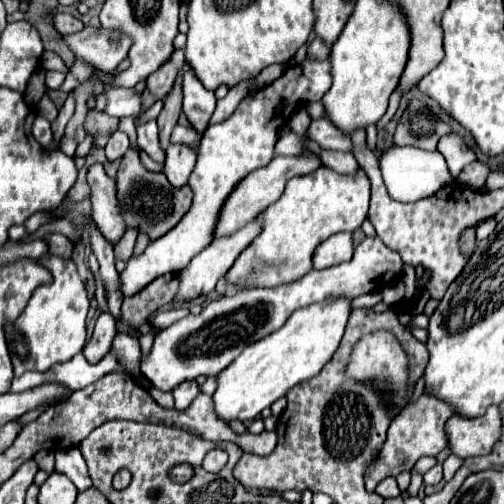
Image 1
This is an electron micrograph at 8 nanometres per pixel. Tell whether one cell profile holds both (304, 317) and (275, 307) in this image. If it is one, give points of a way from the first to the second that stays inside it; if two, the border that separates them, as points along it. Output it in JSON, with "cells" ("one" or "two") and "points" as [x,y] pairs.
{"cells":"two","points":[[256,342],[282,328],[283,324],[293,315],[293,312],[296,312],[299,308],[321,303],[328,298],[338,297]]}

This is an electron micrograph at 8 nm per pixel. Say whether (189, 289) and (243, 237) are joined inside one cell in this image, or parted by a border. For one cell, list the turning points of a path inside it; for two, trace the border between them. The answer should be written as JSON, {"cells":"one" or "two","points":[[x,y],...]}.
{"cells":"one","points":[[212,263]]}

